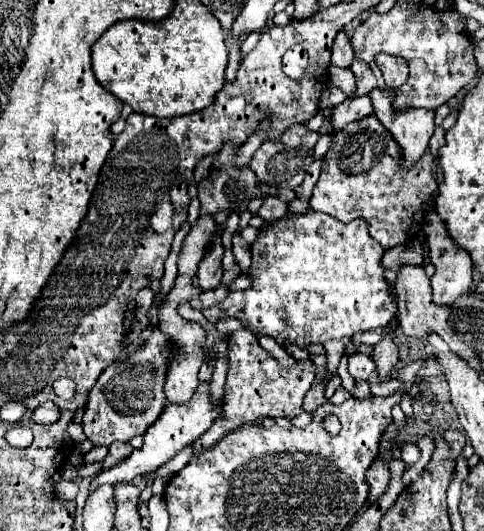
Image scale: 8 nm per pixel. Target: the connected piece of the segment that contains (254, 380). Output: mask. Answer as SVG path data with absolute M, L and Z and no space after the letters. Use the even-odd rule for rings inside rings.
M236 330L228 338L228 374L226 374L226 394L224 394L224 414L206 434L214 434L214 442L224 438L230 430L252 424L262 418L294 418L302 412L304 394L310 390L316 378L316 366L310 360L302 360L290 368L280 368L278 360L266 352L256 336L248 330ZM250 348L250 354L248 354Z

